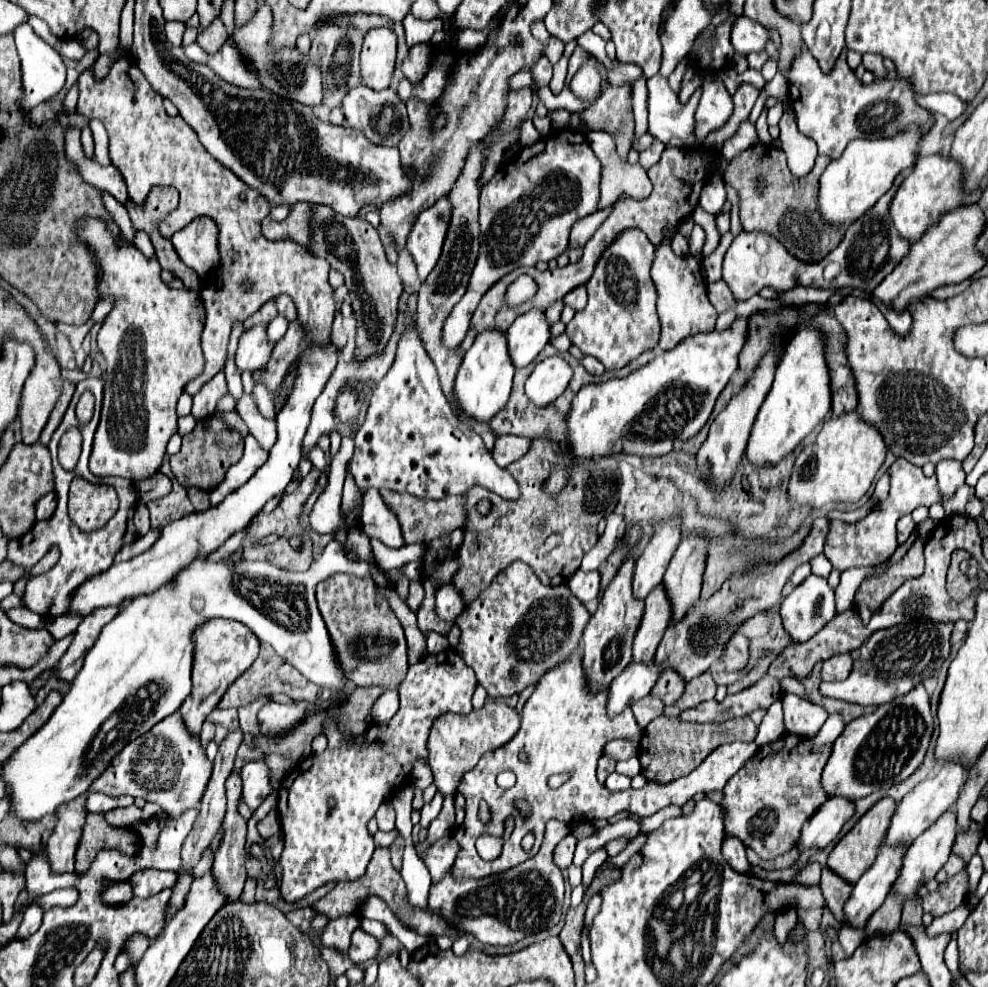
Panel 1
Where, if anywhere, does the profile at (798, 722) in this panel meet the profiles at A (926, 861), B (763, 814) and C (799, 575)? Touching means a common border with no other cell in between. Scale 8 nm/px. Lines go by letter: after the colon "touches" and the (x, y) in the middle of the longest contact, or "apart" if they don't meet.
A: apart
B: touches (799, 734)
C: apart

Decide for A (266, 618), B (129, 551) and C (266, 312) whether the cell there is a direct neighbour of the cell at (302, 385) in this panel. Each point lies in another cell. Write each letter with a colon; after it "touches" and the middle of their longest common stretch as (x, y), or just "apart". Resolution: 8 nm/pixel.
A: touches (170, 579)
B: touches (140, 553)
C: apart

